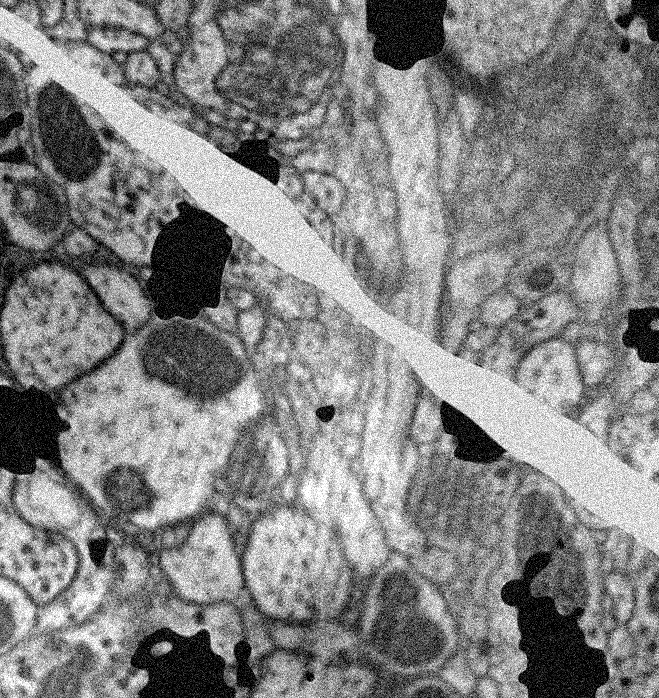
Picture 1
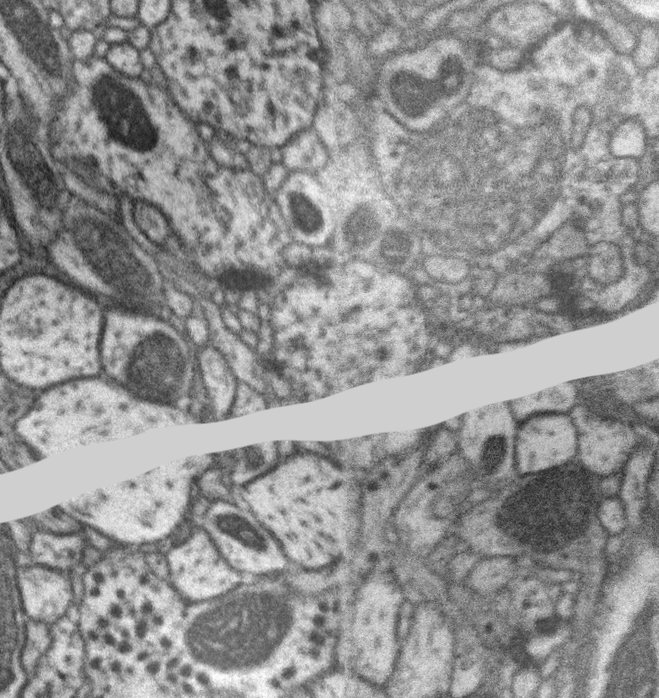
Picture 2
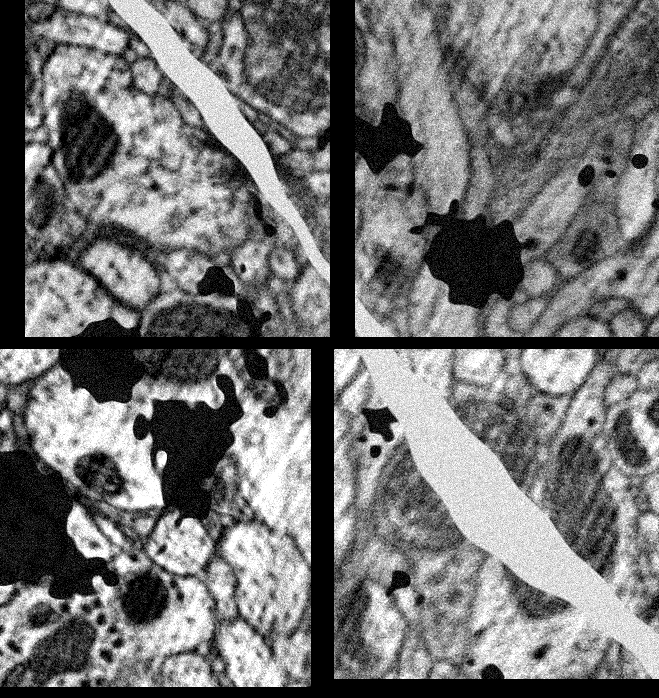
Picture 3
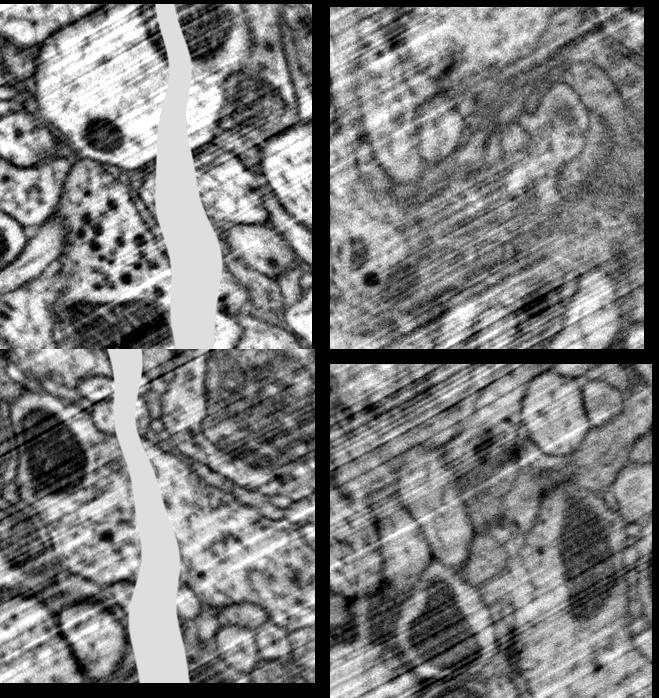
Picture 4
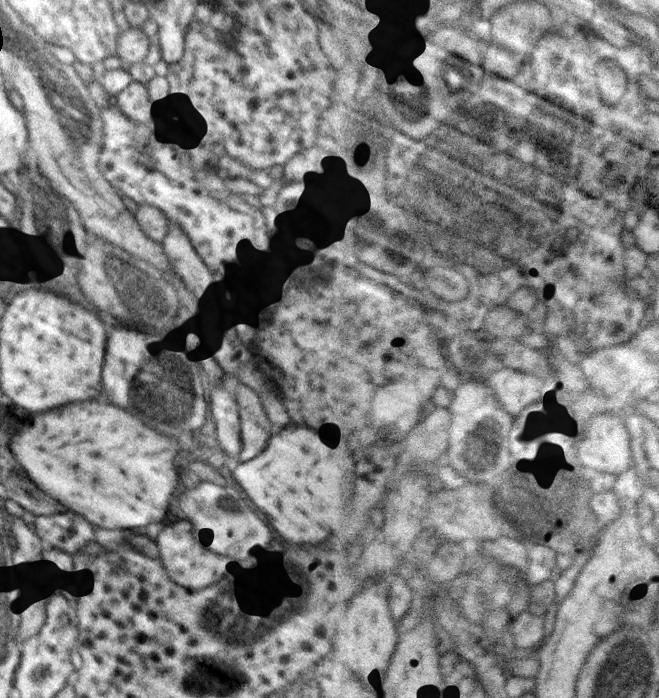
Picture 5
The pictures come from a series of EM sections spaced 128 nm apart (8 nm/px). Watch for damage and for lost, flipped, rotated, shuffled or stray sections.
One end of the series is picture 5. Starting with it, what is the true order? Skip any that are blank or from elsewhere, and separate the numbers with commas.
5, 2, 4, 1, 3

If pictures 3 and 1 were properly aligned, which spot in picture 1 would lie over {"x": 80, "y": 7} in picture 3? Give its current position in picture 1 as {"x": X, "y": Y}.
{"x": 71, "y": 3}

